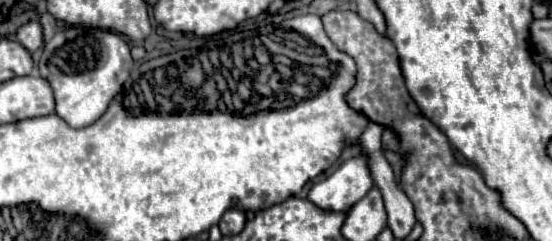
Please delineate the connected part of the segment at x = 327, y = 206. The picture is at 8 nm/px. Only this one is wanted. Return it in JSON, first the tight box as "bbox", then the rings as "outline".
{"bbox":[309,156,373,212],"outline":[[[357,156],[343,162],[325,180],[313,184],[313,188],[309,190],[309,200],[323,210],[347,212],[371,188],[373,178],[367,156]]]}

